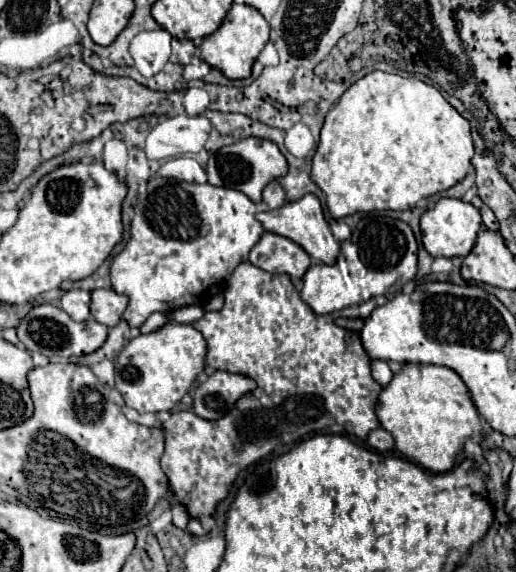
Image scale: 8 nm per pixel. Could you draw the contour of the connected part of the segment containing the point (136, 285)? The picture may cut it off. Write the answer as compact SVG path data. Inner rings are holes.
M151 177L139 193L135 217L131 221L131 237L125 249L113 257L111 263L111 285L117 293L129 299L123 319L131 327L141 327L147 317L155 311L169 313L185 305L203 305L213 295L223 291L233 269L247 261L249 251L261 239L263 227L255 219L261 211L279 209L285 205L286 193L277 181L271 181L263 191L261 203L253 203L247 195L235 189L213 187L209 183L179 183L163 177Z

